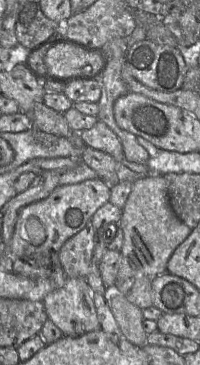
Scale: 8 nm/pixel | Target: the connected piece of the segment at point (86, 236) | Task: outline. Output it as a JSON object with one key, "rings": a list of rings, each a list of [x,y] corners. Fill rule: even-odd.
{"rings":[[[92,221],[68,239],[59,251],[59,261],[68,278],[86,280],[90,270],[95,246],[95,230]]]}

